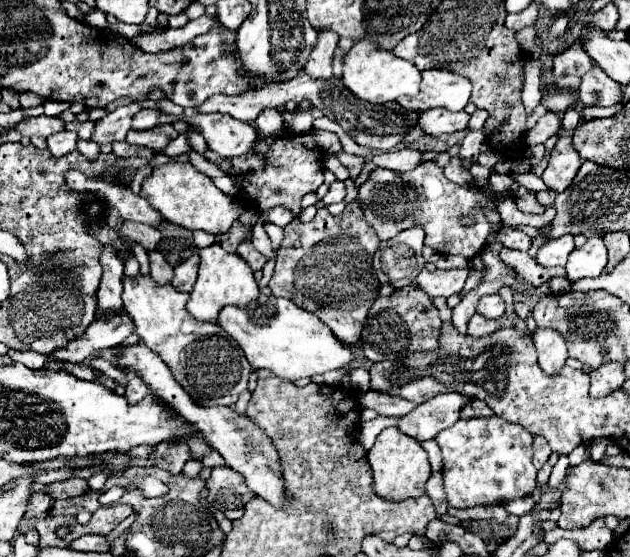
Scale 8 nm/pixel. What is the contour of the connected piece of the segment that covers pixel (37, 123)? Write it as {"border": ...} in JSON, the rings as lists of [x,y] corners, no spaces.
{"border":[[[40,115],[40,117],[28,117],[24,119],[24,123],[20,127],[16,127],[16,131],[20,131],[20,135],[38,135],[38,137],[48,137],[50,133],[58,133],[64,129],[64,121],[60,117],[48,117],[48,115]]]}

